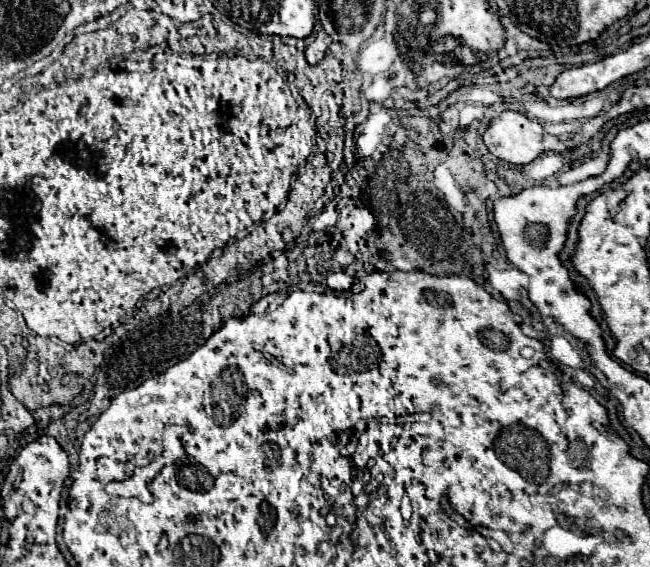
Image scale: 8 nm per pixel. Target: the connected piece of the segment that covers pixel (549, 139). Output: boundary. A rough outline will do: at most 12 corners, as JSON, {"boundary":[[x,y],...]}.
{"boundary":[[503,112],[483,140],[493,156],[517,166],[543,152],[569,154],[539,122]]}

